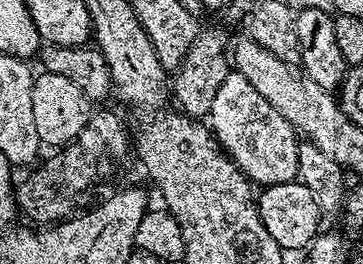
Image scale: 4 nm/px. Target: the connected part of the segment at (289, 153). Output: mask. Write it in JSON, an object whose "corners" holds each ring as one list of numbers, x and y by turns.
{"corners":[[229,72,225,76,213,100,209,126,227,157,256,187,285,184,298,179,300,139,296,130,289,120,285,120,285,116,281,116,281,112,277,112,277,108,273,108,273,104,269,104,269,100,265,100,265,96,261,96,261,92,257,92,257,88,253,88,253,84,249,84,249,80,245,80,245,76,238,72]]}

